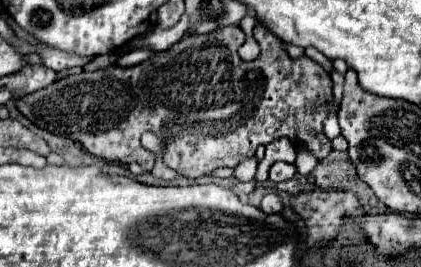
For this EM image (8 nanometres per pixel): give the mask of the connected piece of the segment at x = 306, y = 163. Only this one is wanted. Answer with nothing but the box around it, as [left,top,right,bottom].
[294,150,318,174]

